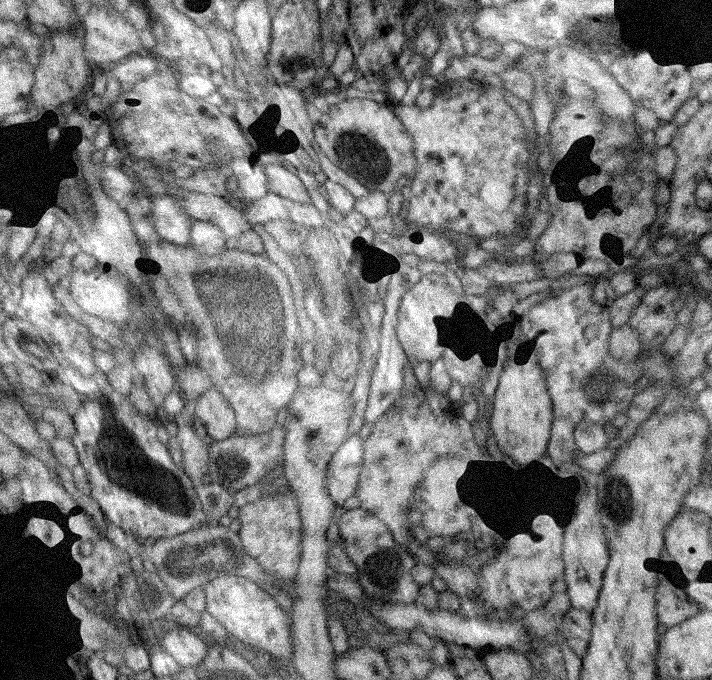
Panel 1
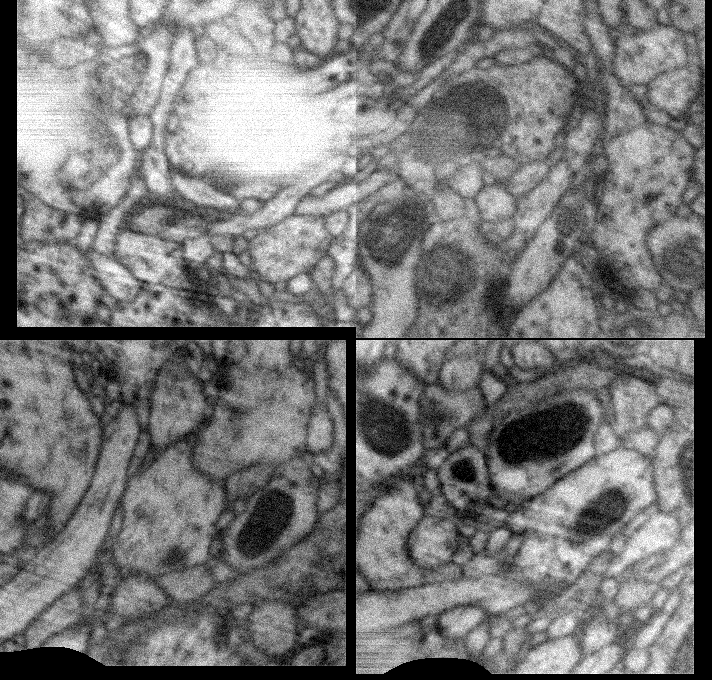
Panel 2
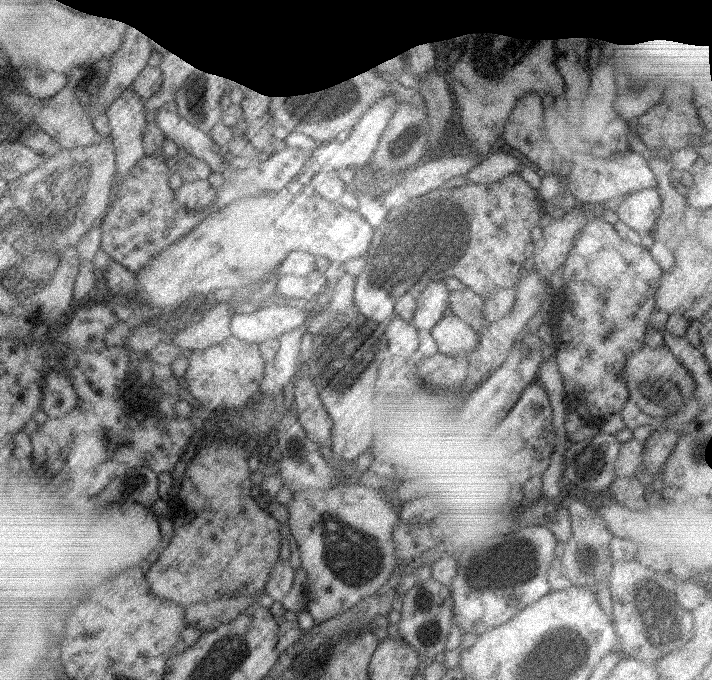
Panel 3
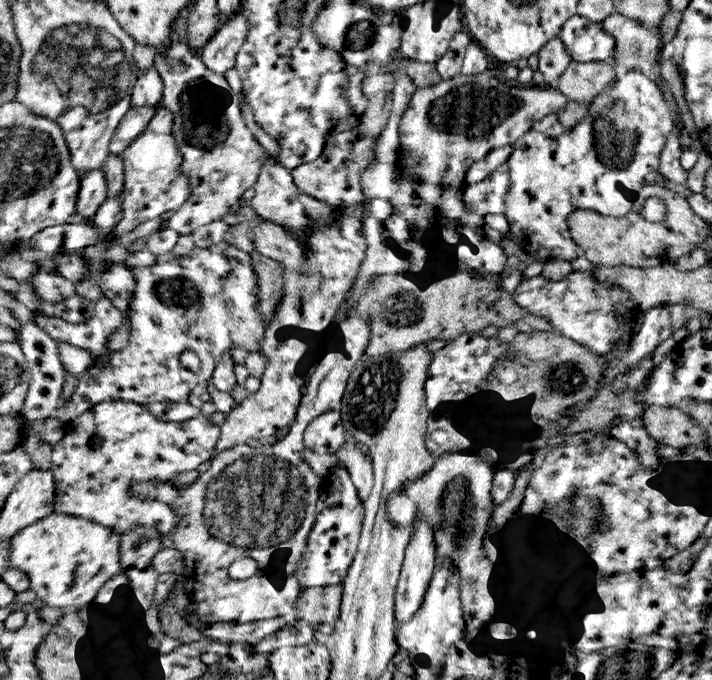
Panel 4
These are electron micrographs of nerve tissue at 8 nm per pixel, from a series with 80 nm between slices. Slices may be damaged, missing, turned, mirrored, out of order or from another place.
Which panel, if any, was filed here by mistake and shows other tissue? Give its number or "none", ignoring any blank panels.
4

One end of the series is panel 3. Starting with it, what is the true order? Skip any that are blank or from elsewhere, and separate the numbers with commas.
3, 2, 1

